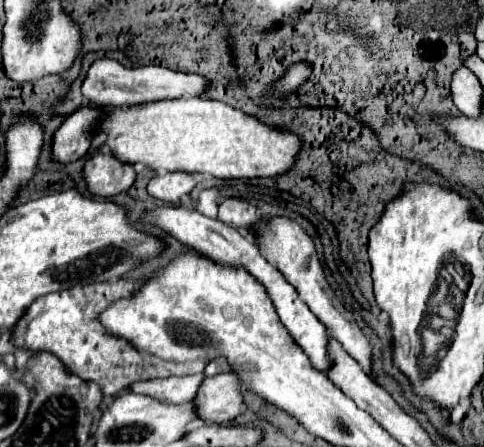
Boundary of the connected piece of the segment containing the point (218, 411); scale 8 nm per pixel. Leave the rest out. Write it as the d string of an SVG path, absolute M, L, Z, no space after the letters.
M230 372L204 378L192 400L196 404L198 418L208 420L210 424L224 424L234 420L240 414L242 404L238 388L238 378Z

